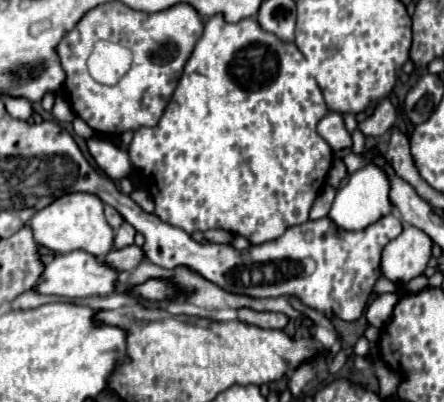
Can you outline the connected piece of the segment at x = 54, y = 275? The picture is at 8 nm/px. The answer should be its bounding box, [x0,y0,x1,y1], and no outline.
[36,251,118,297]

